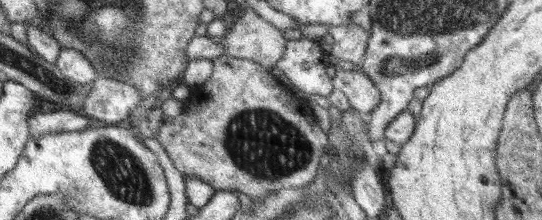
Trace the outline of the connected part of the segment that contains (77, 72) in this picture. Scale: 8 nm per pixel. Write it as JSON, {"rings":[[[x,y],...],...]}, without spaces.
{"rings":[[[73,48],[62,49],[55,66],[74,83],[85,84],[100,76],[90,60],[81,51]]]}

